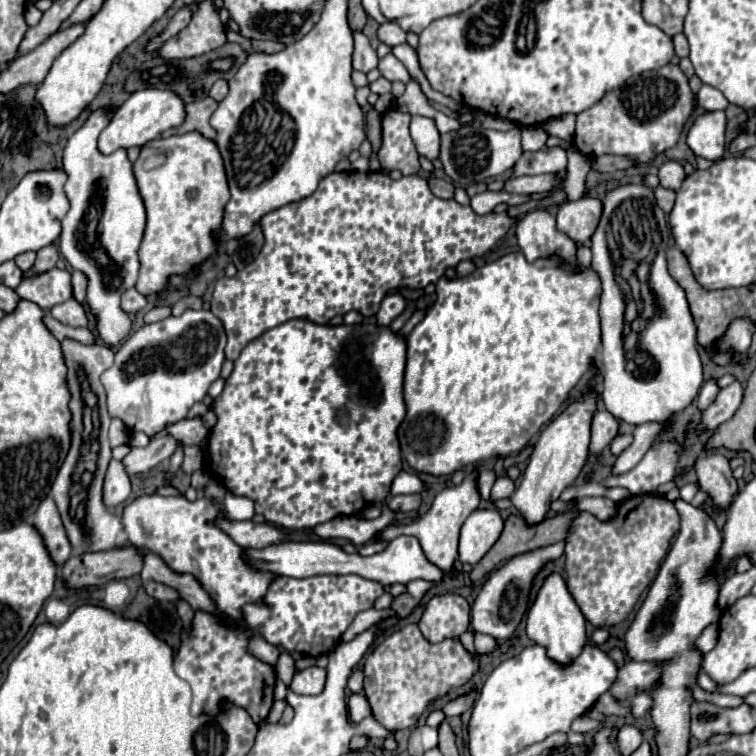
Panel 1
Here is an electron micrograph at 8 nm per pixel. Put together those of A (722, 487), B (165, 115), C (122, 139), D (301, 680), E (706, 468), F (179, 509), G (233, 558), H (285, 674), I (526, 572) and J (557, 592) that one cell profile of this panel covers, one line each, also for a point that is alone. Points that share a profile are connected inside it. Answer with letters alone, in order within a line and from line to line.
A E
B C
D
F G
H
I
J

